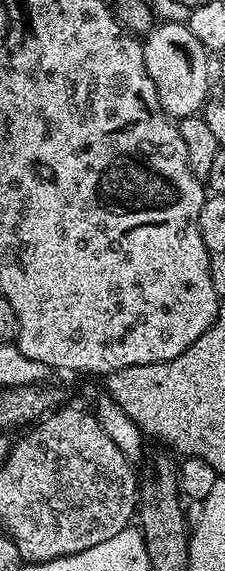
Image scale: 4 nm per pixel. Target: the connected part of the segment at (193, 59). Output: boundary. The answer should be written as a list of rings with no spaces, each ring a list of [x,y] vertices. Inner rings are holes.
[[[165,21],[157,24],[143,38],[146,71],[154,79],[158,99],[165,113],[173,119],[197,116],[203,110],[208,97],[208,49],[198,41],[187,24]]]

